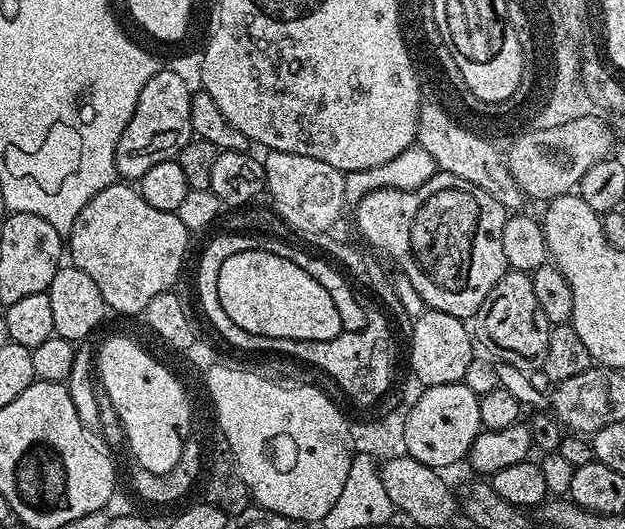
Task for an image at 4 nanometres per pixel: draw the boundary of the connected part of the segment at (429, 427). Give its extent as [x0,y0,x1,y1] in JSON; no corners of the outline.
[404,383,483,469]

